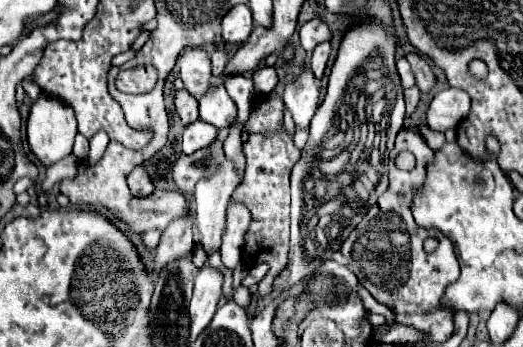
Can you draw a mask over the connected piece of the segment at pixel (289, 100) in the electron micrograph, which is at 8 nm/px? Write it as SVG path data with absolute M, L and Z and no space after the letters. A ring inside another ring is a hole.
M305 61L303 73L293 83L287 83L285 93L283 93L283 103L291 111L297 127L309 127L309 121L317 111L319 87L315 83L315 77L313 77L307 61Z

